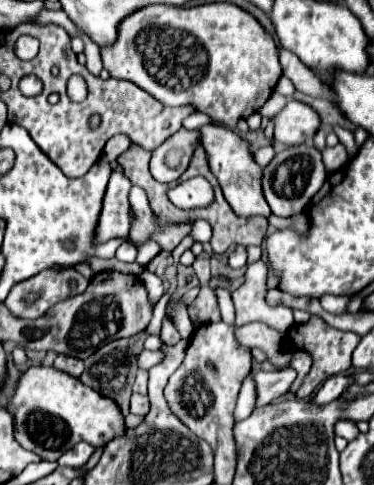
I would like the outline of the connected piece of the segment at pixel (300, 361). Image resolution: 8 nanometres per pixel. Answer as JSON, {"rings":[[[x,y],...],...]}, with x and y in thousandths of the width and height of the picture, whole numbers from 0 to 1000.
{"rings":[[[789,724],[789,740],[778,744],[773,759],[794,765],[794,777],[789,777],[783,798],[799,798],[799,794],[810,790],[816,773],[821,773],[821,769],[826,769],[826,761],[832,761],[832,736],[826,736],[816,724]]]}

